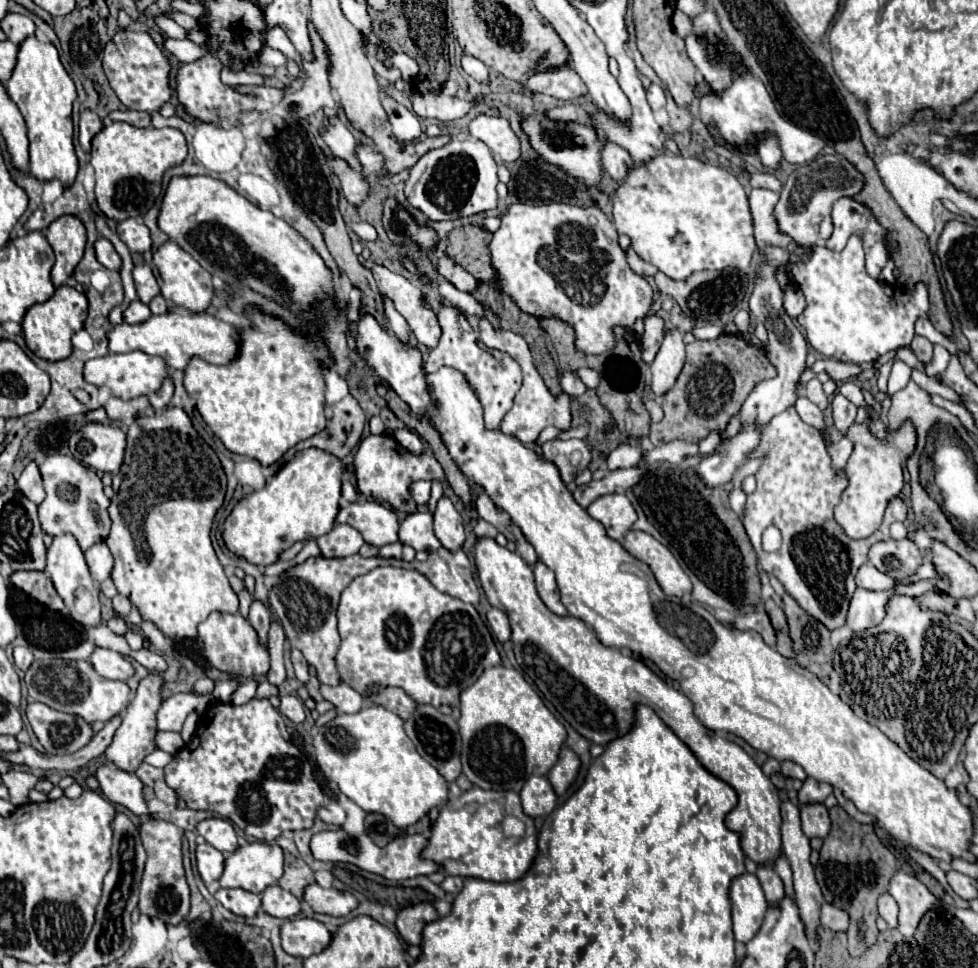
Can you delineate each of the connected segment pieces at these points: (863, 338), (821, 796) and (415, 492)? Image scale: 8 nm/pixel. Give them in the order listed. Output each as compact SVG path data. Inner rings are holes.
M858 234L850 236L842 252L816 246L806 262L798 260L794 254L790 260L794 262L790 276L808 302L798 322L804 328L806 340L822 356L838 358L842 362L870 364L900 346L908 346L916 318L926 316L928 312L928 290L924 284L916 284L910 294L902 290L902 286L890 286L868 276L864 254L860 254Z
M808 778L802 786L802 790L798 792L798 802L804 804L816 804L816 802L824 802L828 796L832 794L832 786L830 784L820 784L812 778Z
M418 480L418 482L414 482L412 488L410 488L410 496L414 498L416 504L420 504L420 506L426 504L428 498L430 498L430 482L428 482L428 480Z

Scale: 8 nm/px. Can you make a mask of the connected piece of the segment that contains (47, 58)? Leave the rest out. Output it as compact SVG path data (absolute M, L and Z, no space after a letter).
M34 36L26 38L18 50L18 64L12 78L6 82L8 96L20 108L30 138L30 174L40 182L60 180L64 188L74 184L78 174L78 158L74 154L74 128L72 128L72 104L77 90L64 70L58 50L48 42L42 44Z

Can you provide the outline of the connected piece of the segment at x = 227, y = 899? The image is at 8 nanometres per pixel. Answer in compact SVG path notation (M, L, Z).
M220 888L216 900L242 918L254 918L260 912L260 896L240 890L240 888Z

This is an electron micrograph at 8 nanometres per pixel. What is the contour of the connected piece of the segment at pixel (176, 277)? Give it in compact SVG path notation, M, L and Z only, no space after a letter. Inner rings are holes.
M166 242L162 244L154 256L152 256L152 268L158 274L158 284L162 290L162 296L176 304L182 306L190 312L204 312L214 298L214 288L212 288L212 276L208 270L204 270L188 252L184 252L178 244L174 242Z

